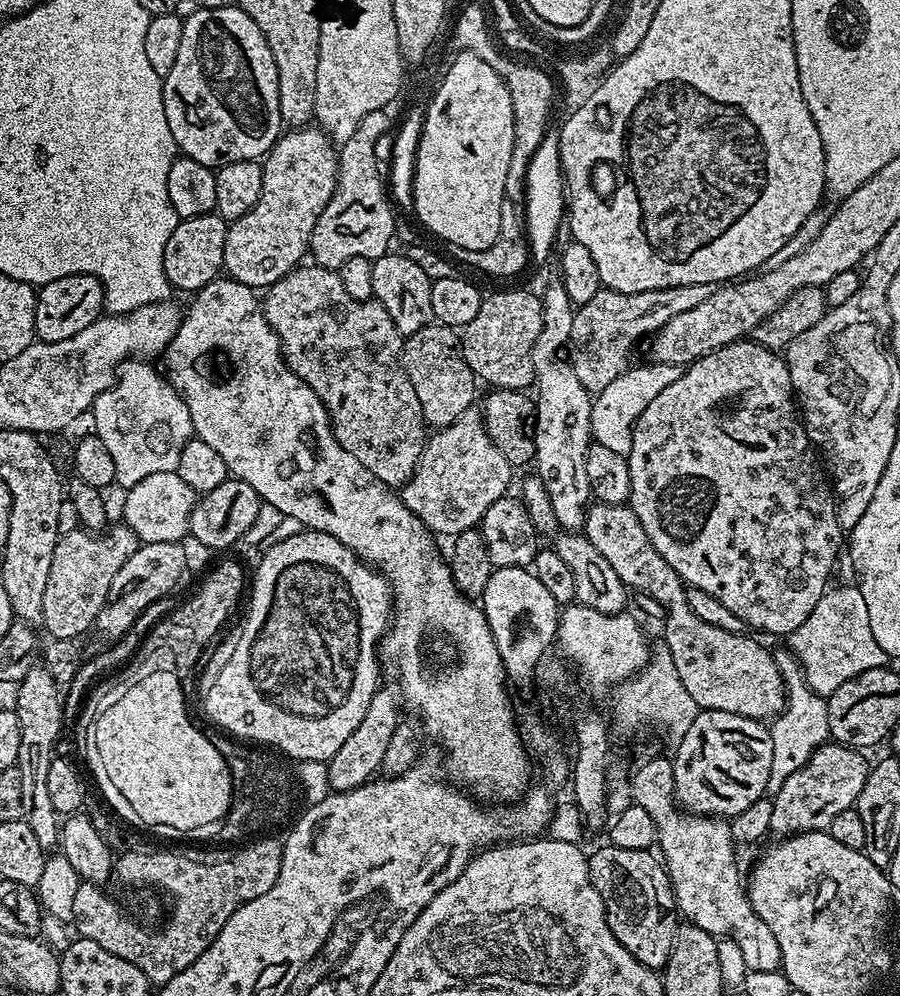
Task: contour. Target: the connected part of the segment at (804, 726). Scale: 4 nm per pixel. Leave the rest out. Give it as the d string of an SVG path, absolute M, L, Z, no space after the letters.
M788 650L779 653L780 676L784 679L786 704L789 709L796 711L796 724L771 725L772 734L772 773L768 779L769 789L775 790L794 774L794 770L800 770L806 766L806 762L823 744L829 743L828 734L828 702L825 697L818 695L807 684L804 670L799 661Z

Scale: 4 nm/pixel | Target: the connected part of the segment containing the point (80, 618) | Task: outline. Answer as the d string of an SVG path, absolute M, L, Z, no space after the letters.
M123 522L114 524L103 534L83 527L75 528L72 532L63 533L54 546L50 578L46 582L46 598L42 598L42 628L45 633L49 632L48 636L52 640L75 640L82 637L87 628L91 629L95 625L96 615L108 601L114 574L118 574L118 570L122 570L122 562L136 552L138 541L134 530L130 530Z

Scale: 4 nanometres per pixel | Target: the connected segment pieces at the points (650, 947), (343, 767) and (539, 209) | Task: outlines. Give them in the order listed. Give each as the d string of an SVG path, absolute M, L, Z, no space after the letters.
M603 846L588 858L588 873L592 879L594 890L604 903L606 918L610 930L614 930L614 938L638 958L647 968L653 970L663 969L664 963L670 958L670 950L674 946L674 938L678 927L678 909L676 896L672 892L672 881L668 879L667 871L659 859L652 857L649 850L622 850L611 846Z
M390 682L390 685L383 685L377 689L370 700L367 714L358 724L357 730L342 744L338 746L338 754L334 754L331 760L327 761L329 789L338 792L348 792L360 784L367 784L373 779L374 774L381 771L386 749L392 739L392 733L401 721L403 696L399 685Z
M550 130L531 156L525 188L525 236L529 255L536 263L546 261L556 246L556 236L566 216L566 185L561 170L560 133Z

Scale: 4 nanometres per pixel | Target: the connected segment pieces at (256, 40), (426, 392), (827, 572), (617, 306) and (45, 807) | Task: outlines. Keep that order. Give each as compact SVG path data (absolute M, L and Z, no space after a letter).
M239 6L219 8L218 10L197 8L189 16L183 17L183 21L184 29L182 30L182 43L178 46L178 59L174 62L170 74L163 77L166 122L170 122L170 134L174 134L177 149L194 162L202 162L202 166L213 170L222 167L223 164L233 164L243 160L259 161L268 155L268 151L274 147L282 135L282 121L278 110L278 70L274 66L274 54L270 54L270 46L262 34L262 30L258 30L254 18L250 18L250 14L246 14Z
M433 322L422 326L422 330L414 330L414 334L403 337L400 364L410 378L410 386L414 386L414 394L418 394L425 425L436 430L446 428L475 405L472 403L478 381L460 354L457 329Z
M755 342L727 344L725 348L714 350L710 354L706 354L701 360L695 360L694 363L687 365L680 373L679 382L673 387L662 390L662 394L658 398L654 398L654 402L650 402L650 406L646 406L646 410L642 410L642 414L632 431L632 445L630 446L630 454L626 458L628 469L630 470L630 494L628 498L632 513L638 518L638 522L642 522L642 530L646 530L646 538L650 538L654 550L658 550L658 554L662 554L662 558L666 558L666 562L670 562L670 566L676 571L677 577L685 585L697 588L698 590L706 590L711 596L718 598L718 602L722 602L722 606L726 606L726 610L730 610L730 614L742 618L742 622L749 629L757 628L760 632L769 632L772 636L787 638L792 631L797 630L798 626L802 625L802 622L806 622L806 618L810 617L811 611L818 605L819 599L822 598L829 587L830 582L828 582L828 579L832 576L832 567L836 564L836 555L839 552L841 555L842 552L842 536L840 540L842 529L836 517L836 497L833 493L829 477L826 475L825 469L818 459L817 449L808 438L808 430L804 427L801 417L798 415L797 405L794 403L794 393L785 357L783 355L775 356L771 351L773 351L771 347Z
M687 284L662 290L646 290L638 294L622 294L601 287L590 302L579 305L574 311L574 326L570 326L568 335L568 361L578 374L578 382L589 394L606 390L614 378L627 372L628 359L636 348L636 343L645 336L651 337L670 318L694 310L710 293L707 284Z
M45 666L31 668L15 685L16 704L14 711L18 714L18 726L22 726L22 746L18 750L16 769L22 774L22 810L24 821L34 830L38 842L45 850L57 847L61 825L58 823L58 813L50 803L50 794L46 794L46 778L50 774L50 762L54 758L52 752L60 740L60 731L64 728L64 700L60 697L61 685L56 683L50 670Z

